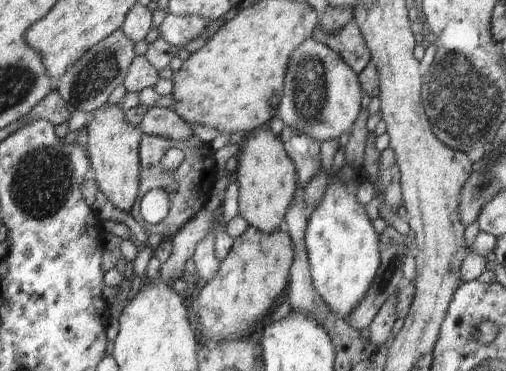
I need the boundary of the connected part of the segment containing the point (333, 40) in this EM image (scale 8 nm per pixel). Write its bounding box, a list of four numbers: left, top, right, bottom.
[311,20,371,74]

